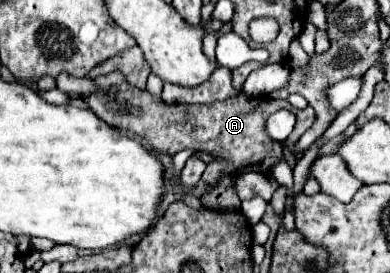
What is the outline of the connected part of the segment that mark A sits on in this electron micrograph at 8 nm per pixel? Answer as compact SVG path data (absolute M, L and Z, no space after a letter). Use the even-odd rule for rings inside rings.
M105 74L97 76L95 84L99 88L117 88L117 94L113 98L107 98L105 94L89 94L83 96L83 100L89 104L89 108L109 126L131 132L139 136L147 146L161 154L177 154L181 150L205 150L213 156L213 160L207 164L205 172L205 184L215 186L219 178L227 174L243 174L243 172L273 172L273 168L285 160L285 148L289 152L295 152L297 140L303 132L307 132L315 124L315 110L307 106L305 110L297 110L289 104L289 100L271 100L271 98L249 98L247 94L239 94L233 98L227 98L223 102L213 104L175 104L169 106L161 102L159 98L153 98L149 92L133 90L133 86L125 86L125 78L121 74ZM287 108L297 116L297 124L291 132L291 136L285 142L273 142L267 138L263 124L265 118L275 112Z

